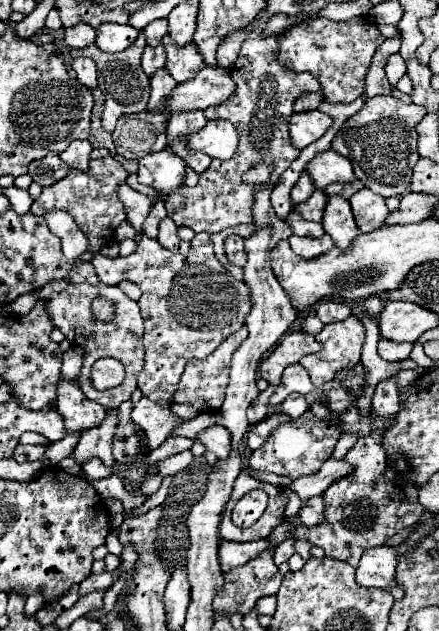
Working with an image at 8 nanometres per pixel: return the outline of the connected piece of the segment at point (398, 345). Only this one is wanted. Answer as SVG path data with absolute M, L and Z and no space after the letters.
M381 336L379 340L379 356L383 360L389 362L397 362L397 360L407 360L411 354L411 344L409 342L395 342L395 340L387 340Z

